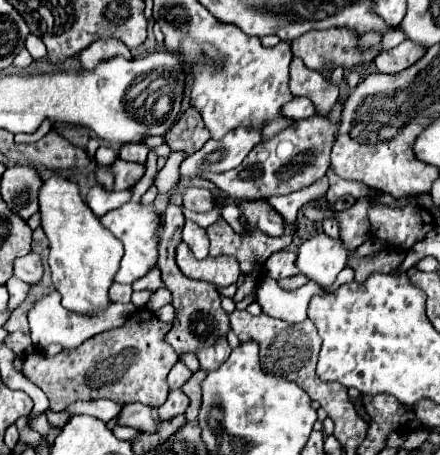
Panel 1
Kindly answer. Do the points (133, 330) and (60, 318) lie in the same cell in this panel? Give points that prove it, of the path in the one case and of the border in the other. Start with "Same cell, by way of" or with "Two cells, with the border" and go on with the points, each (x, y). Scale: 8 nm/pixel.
Two cells, with the border (63, 349), (75, 349), (82, 345), (84, 341), (100, 333), (121, 327), (127, 322), (128, 317), (139, 308)

